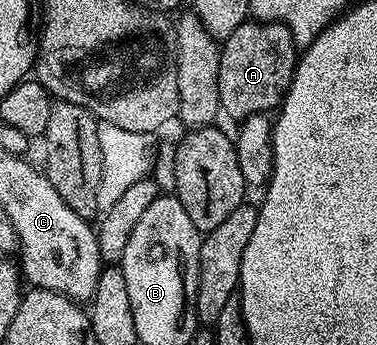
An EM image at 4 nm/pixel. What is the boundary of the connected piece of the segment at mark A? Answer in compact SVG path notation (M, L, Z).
M245 21L223 40L218 65L218 97L223 114L233 121L251 115L272 113L284 102L284 95L296 72L298 48L284 23Z

